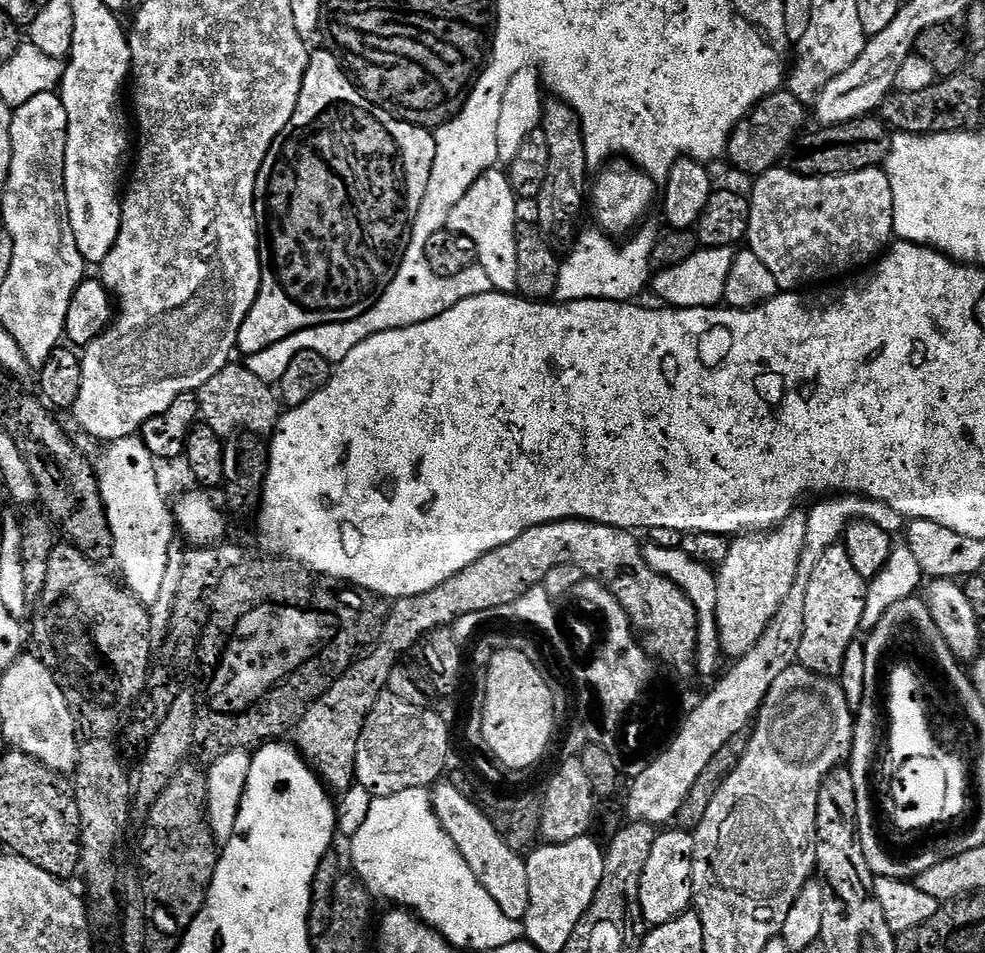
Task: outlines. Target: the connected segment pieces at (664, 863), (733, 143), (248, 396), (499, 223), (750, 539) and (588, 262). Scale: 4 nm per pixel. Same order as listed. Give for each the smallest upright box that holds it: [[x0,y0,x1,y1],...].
[[638,830,694,925],[726,90,805,178],[196,362,282,438],[447,167,518,292],[716,510,807,657],[555,227,658,302]]

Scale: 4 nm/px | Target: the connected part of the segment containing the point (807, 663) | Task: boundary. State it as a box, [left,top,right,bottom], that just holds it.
[796,543,869,678]

